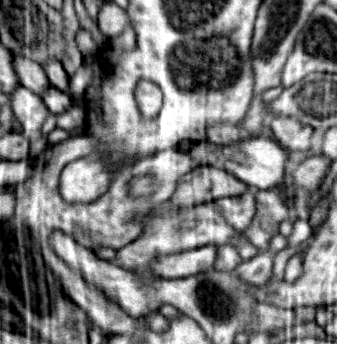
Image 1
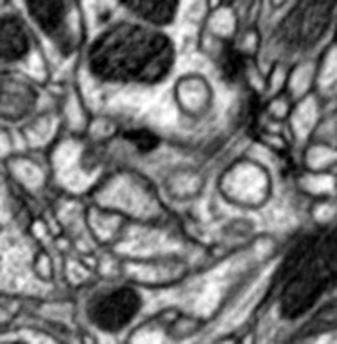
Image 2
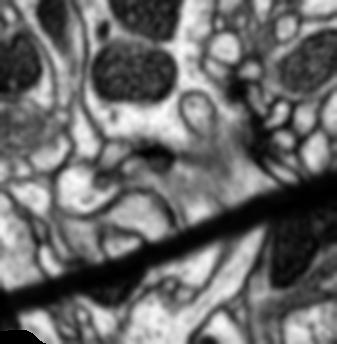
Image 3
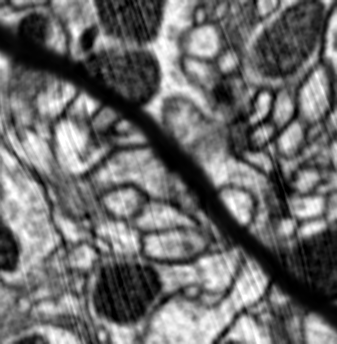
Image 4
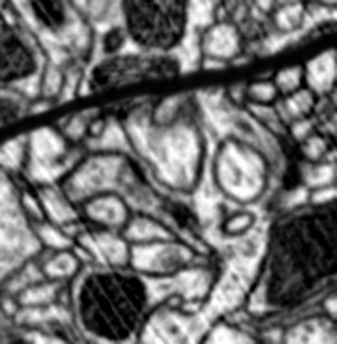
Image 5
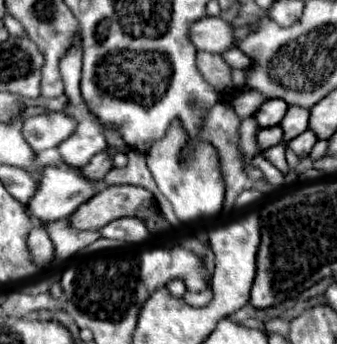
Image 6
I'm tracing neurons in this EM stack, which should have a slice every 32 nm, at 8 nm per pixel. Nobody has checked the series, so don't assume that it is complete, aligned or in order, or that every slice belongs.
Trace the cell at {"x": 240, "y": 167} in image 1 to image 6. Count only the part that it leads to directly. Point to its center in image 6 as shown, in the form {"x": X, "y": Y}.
{"x": 62, "y": 192}

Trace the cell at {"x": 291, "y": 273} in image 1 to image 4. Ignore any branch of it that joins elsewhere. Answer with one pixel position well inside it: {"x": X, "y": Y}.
{"x": 55, "y": 264}

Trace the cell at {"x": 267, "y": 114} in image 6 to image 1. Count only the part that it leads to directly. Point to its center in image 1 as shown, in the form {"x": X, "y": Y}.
{"x": 57, "y": 79}

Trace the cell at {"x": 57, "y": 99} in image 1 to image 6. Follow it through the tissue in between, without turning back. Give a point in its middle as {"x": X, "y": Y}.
{"x": 268, "y": 138}

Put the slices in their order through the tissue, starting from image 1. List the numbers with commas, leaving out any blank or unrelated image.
1, 2, 3, 4, 5, 6

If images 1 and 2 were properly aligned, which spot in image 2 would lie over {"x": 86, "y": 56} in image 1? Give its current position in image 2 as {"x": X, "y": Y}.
{"x": 250, "y": 58}

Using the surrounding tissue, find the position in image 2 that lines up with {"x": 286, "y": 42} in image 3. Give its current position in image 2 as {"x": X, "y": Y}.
{"x": 281, "y": 4}

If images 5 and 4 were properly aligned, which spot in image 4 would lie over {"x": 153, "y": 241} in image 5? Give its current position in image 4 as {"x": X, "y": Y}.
{"x": 168, "y": 226}

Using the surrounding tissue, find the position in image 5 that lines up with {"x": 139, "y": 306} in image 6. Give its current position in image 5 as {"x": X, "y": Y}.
{"x": 142, "y": 323}

